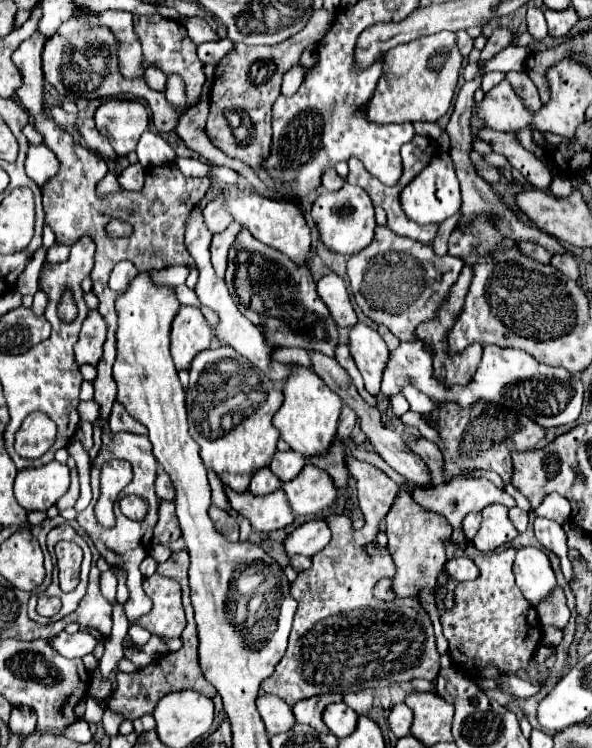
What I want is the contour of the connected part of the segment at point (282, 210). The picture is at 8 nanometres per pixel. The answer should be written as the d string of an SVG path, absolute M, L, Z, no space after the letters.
M251 193L251 195L241 195L241 197L239 195L237 197L225 197L225 209L229 211L229 215L235 221L245 225L257 237L257 241L285 253L297 265L307 265L309 251L311 251L311 229L305 221L303 213L295 205L277 203L277 201L265 199L257 193Z

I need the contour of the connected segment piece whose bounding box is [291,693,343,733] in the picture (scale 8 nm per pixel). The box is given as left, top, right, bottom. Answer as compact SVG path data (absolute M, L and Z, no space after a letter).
M325 693L325 695L315 695L311 699L303 699L299 703L295 703L291 709L293 709L293 715L297 719L297 723L307 723L311 725L313 729L319 729L319 731L329 731L321 719L321 713L323 709L329 705L329 703L337 703L337 701L343 701L343 695L339 693Z

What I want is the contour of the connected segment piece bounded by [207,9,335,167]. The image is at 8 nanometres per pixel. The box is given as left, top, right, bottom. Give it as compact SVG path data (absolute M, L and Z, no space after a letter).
M325 9L315 11L299 33L271 47L233 43L233 49L215 67L215 79L211 87L207 135L217 149L221 149L227 157L241 159L249 167L259 167L267 159L271 145L271 105L281 93L281 77L293 63L299 61L307 47L315 47L321 41L323 33L327 33L331 27L333 17L335 15L327 13Z

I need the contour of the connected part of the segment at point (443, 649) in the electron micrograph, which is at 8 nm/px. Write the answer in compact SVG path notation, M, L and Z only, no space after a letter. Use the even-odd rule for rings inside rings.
M409 489L399 491L399 495L395 497L389 513L385 515L385 525L387 525L385 533L389 537L387 549L391 551L393 561L397 565L397 573L393 577L393 591L395 591L397 597L411 597L411 595L417 595L421 591L423 607L431 613L431 621L435 625L437 651L441 655L447 655L449 643L447 643L447 639L443 637L443 631L441 631L439 611L437 611L435 597L433 597L431 589L435 585L437 573L443 569L443 565L447 561L445 543L451 537L451 525L447 523L447 519L441 513L433 513L433 511L417 505Z

